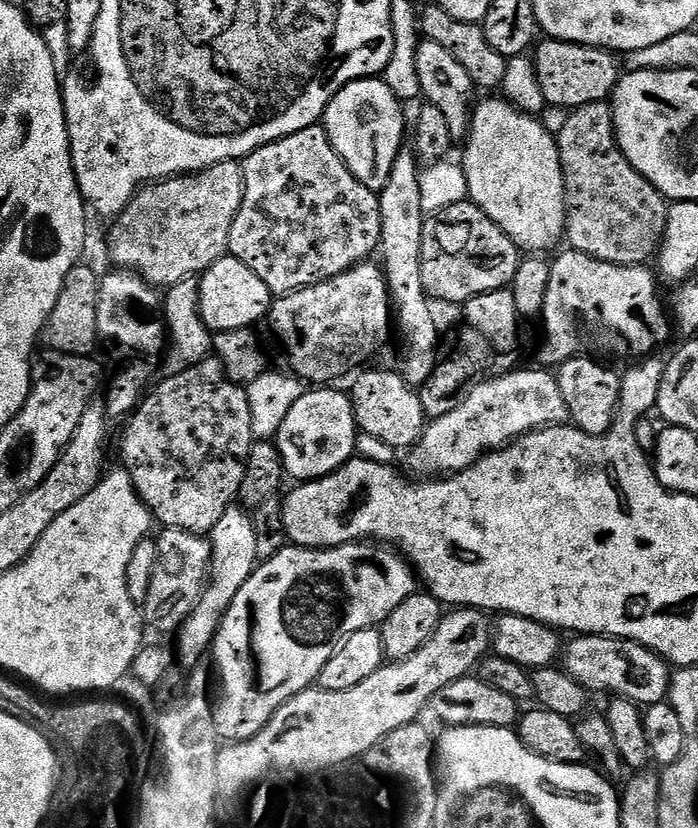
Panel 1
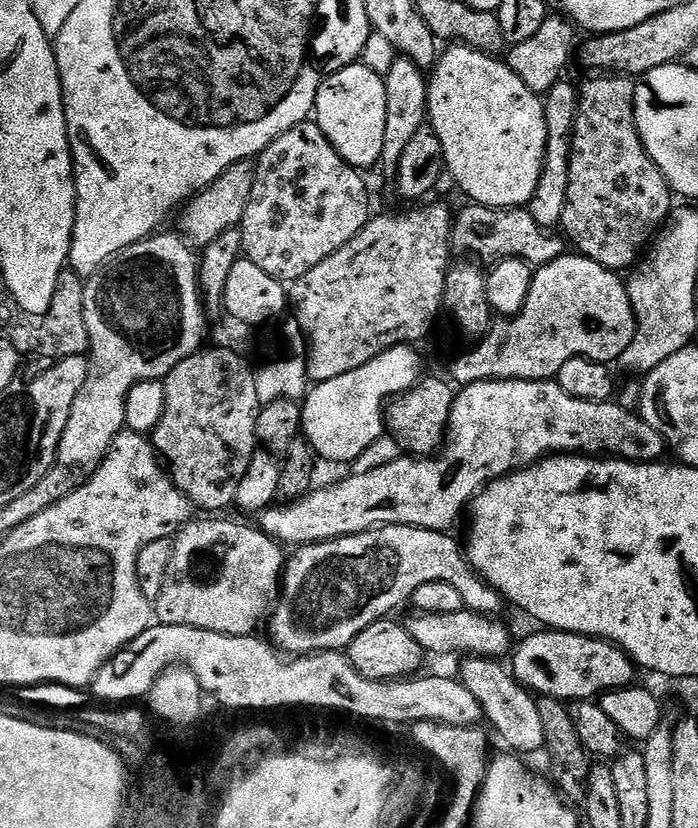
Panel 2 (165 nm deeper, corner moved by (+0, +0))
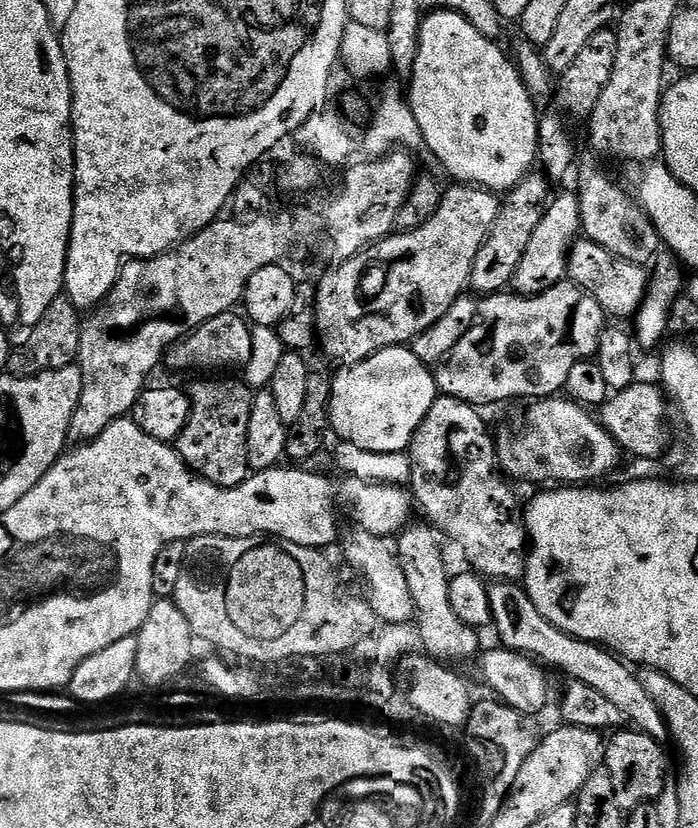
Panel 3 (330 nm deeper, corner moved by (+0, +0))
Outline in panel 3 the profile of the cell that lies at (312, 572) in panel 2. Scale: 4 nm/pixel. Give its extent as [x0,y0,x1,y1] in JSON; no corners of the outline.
[488,583,669,742]

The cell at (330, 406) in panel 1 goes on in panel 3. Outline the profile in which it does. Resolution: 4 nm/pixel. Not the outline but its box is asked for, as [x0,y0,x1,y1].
[330,346,438,452]

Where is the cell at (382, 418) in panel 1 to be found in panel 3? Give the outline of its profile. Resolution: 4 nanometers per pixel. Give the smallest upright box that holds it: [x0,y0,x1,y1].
[410,395,529,582]

